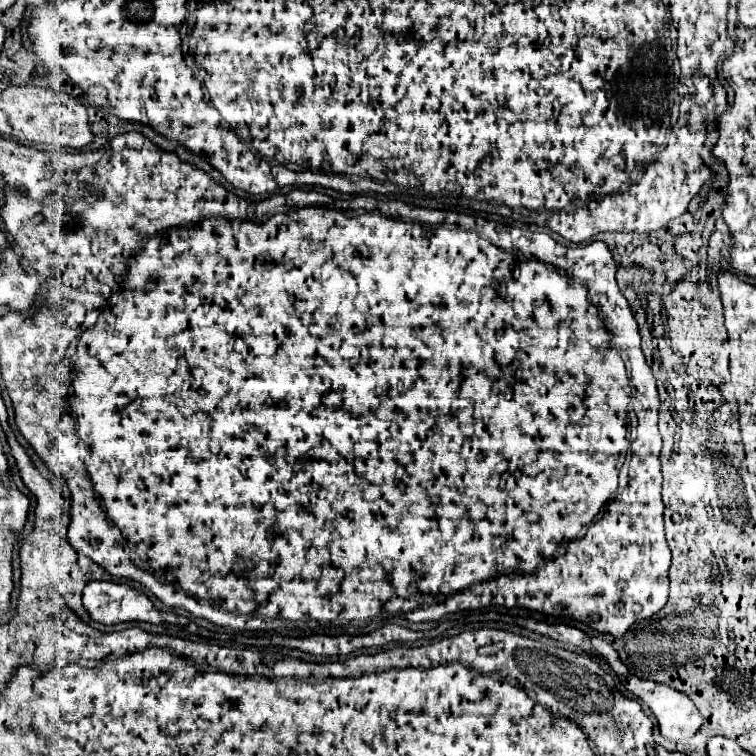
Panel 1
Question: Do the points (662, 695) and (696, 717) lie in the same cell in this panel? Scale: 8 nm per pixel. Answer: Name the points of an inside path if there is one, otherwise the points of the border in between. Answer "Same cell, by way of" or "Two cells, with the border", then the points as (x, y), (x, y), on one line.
Same cell, by way of (692, 722)

